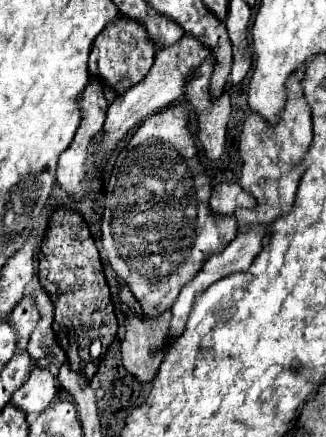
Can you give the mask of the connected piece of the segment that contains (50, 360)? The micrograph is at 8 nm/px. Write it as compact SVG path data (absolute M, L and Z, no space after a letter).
M44 289L34 291L36 305L40 307L40 321L28 341L28 353L36 357L38 365L48 369L54 377L58 375L58 369L66 363L66 355L62 353L60 345L56 343L54 331L52 331L52 319L54 319L54 307Z

